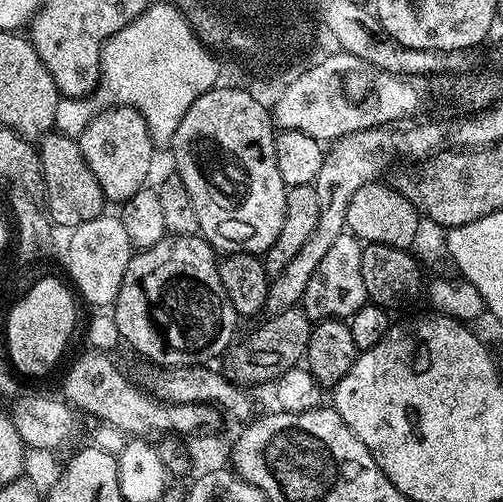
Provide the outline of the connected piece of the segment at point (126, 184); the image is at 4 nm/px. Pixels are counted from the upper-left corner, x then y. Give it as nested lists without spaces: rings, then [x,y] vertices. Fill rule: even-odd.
[[[115,112],[115,114],[107,114],[101,118],[101,124],[87,124],[81,134],[77,136],[80,144],[80,151],[83,152],[84,159],[87,160],[88,167],[95,173],[95,178],[99,180],[99,186],[103,188],[105,199],[108,203],[120,204],[126,202],[135,192],[144,189],[151,166],[153,164],[153,152],[155,152],[155,143],[147,142],[147,138],[151,134],[145,134],[143,122],[139,120],[139,116],[135,116],[133,112]],[[115,122],[123,122],[123,126],[133,126],[135,128],[135,142],[127,142],[127,146],[109,146],[105,142],[109,142],[109,138],[99,136],[101,130],[109,130],[109,126],[113,128]]]

